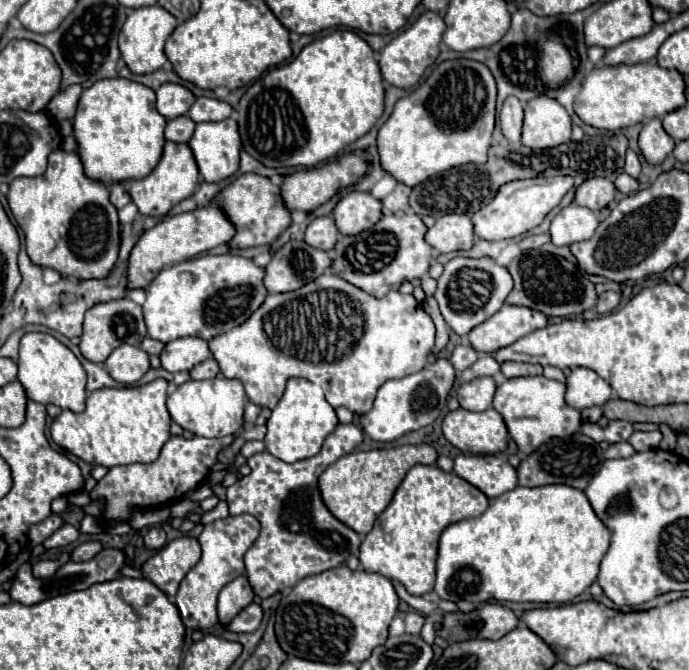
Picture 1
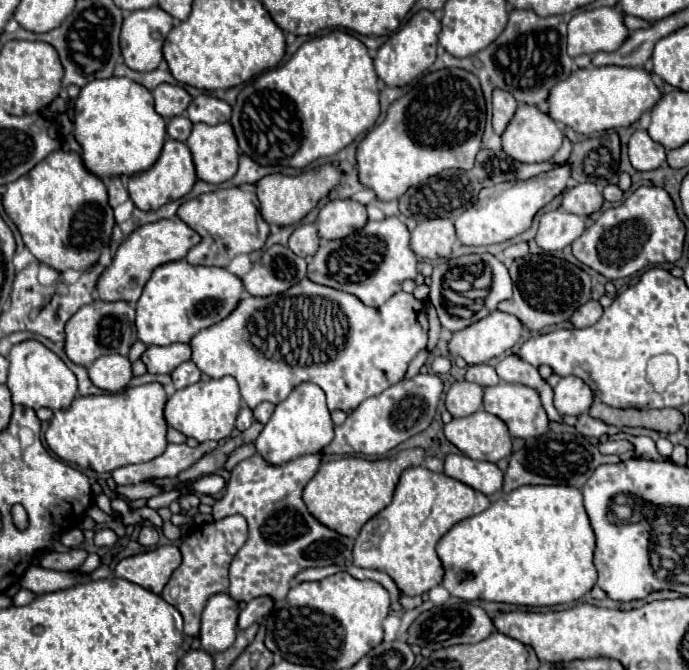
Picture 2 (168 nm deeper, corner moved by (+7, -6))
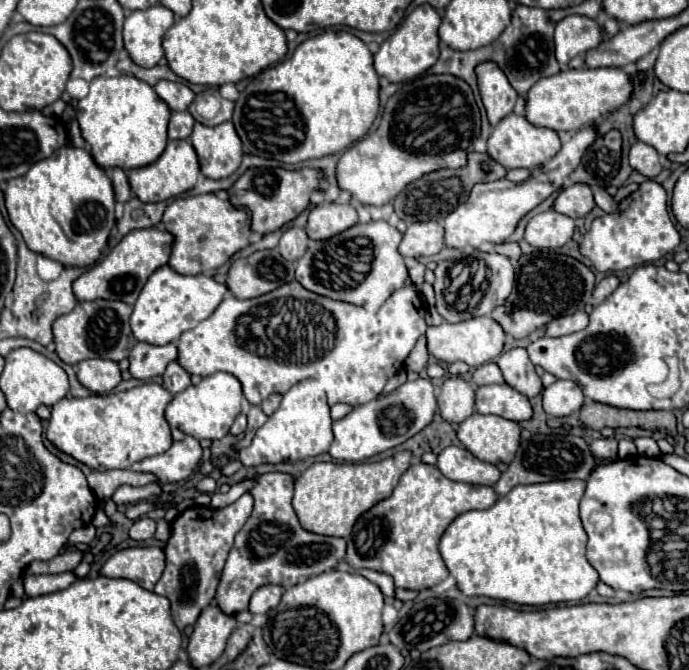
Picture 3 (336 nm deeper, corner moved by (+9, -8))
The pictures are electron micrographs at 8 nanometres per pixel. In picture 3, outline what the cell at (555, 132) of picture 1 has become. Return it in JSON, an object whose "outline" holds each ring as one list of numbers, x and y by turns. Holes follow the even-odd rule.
{"outline":[[508,114,498,122,492,136,488,138,488,154,504,168,536,168,548,162,560,150,560,138,550,128,538,128,528,122,526,116]]}

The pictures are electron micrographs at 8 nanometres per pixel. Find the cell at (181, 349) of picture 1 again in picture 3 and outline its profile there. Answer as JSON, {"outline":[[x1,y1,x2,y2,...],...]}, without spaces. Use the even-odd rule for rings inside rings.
{"outline":[[138,342,128,360,130,360,130,374,138,380,148,380,154,376,162,376,166,366,178,358,176,344,152,346,146,342]]}

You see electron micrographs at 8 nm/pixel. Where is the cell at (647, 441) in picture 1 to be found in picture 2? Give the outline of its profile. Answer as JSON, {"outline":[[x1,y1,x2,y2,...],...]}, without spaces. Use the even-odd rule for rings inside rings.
{"outline":[[608,440,608,442,600,444,598,448,600,448,600,452,604,452,604,454,622,454,622,452,626,452,626,450,632,450,634,446,632,446,628,440]]}

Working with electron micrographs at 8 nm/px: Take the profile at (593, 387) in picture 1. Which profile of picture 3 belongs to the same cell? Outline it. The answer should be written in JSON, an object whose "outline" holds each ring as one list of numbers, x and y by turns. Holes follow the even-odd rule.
{"outline":[[556,380,552,386,544,388,542,404,546,414,556,418,566,418,576,414,584,404,582,388,572,380]]}

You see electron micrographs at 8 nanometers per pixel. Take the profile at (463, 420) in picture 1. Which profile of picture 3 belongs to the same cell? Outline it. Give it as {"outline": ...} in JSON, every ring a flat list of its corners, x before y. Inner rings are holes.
{"outline":[[474,412,458,426,456,436,478,460,510,464,520,444,520,426,502,416]]}

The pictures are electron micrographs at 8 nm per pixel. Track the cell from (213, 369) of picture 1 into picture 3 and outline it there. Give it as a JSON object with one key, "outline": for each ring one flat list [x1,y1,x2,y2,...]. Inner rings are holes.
{"outline":[[170,362,164,372,164,388,170,394,178,394,188,386,190,386,190,374,178,362]]}

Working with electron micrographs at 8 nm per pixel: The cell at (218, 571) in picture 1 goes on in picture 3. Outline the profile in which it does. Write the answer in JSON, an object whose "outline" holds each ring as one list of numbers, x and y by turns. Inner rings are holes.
{"outline":[[244,494,234,504,220,510,204,506,188,508,172,522,172,536,164,548,166,570,158,580,154,592,170,600,174,622,180,630,192,626,200,616,200,612,214,600,222,566,226,564,228,552,234,546,234,536,244,526,250,512,252,512,252,496]]}

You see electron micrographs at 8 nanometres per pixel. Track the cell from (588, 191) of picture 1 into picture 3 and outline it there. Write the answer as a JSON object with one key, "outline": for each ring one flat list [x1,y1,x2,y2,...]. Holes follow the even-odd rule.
{"outline":[[572,184,570,188,564,188,554,202,554,210,570,218,586,216,594,206,594,194,586,184]]}

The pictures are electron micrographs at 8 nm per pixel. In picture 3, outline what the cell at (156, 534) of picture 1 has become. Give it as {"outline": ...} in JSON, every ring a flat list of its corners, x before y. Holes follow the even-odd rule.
{"outline":[[140,518,134,522,134,526,130,528,130,538,136,540,136,542,142,542,142,540,148,540,152,538,156,532,156,522,150,520,150,518]]}

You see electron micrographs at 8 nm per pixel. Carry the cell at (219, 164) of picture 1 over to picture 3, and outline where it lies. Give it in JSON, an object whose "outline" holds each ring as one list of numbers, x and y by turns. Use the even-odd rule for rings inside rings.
{"outline":[[196,122,190,142,198,154,200,170,206,178,228,178,242,162,242,142,232,122,222,122,214,128]]}

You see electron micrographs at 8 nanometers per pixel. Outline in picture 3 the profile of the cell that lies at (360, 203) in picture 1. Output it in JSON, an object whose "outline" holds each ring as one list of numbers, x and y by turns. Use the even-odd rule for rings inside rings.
{"outline":[[324,204,310,212,306,232,308,238,322,240,342,234,342,230,348,230,354,224,358,224,358,214,352,204]]}

